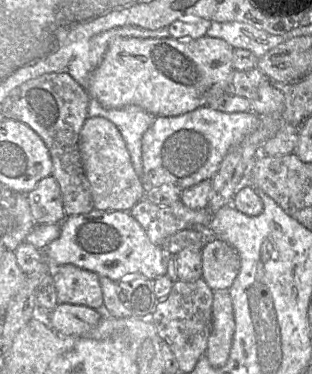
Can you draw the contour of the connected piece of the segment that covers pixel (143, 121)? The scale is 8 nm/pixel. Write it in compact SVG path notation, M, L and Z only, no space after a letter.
M91 98L88 117L104 117L118 128L126 143L136 174L142 177L142 138L156 116L137 105L108 109L103 107L96 99Z

